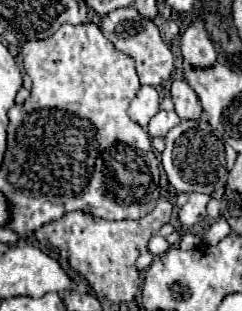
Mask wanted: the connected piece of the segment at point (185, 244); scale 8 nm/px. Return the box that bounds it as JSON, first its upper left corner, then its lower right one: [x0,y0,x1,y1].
[179,234,203,250]

